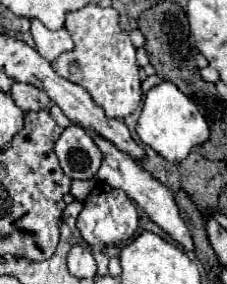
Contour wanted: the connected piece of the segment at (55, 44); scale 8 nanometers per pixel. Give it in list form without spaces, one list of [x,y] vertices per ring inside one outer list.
[[[32,19],[32,37],[36,43],[36,51],[50,63],[56,61],[56,57],[60,57],[62,53],[74,49],[74,43],[66,29],[50,31],[38,19]]]

